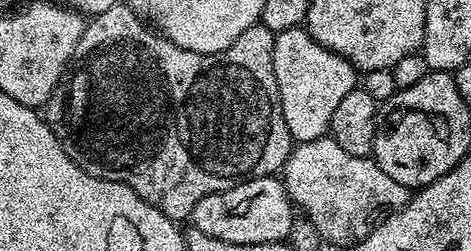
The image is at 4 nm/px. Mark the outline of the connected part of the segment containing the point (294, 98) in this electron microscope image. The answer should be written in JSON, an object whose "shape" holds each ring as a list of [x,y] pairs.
{"shape":[[[302,27],[274,34],[272,71],[276,75],[284,123],[288,123],[291,138],[298,143],[327,136],[336,106],[360,81],[358,70],[348,59],[328,51],[328,47],[320,47]]]}

